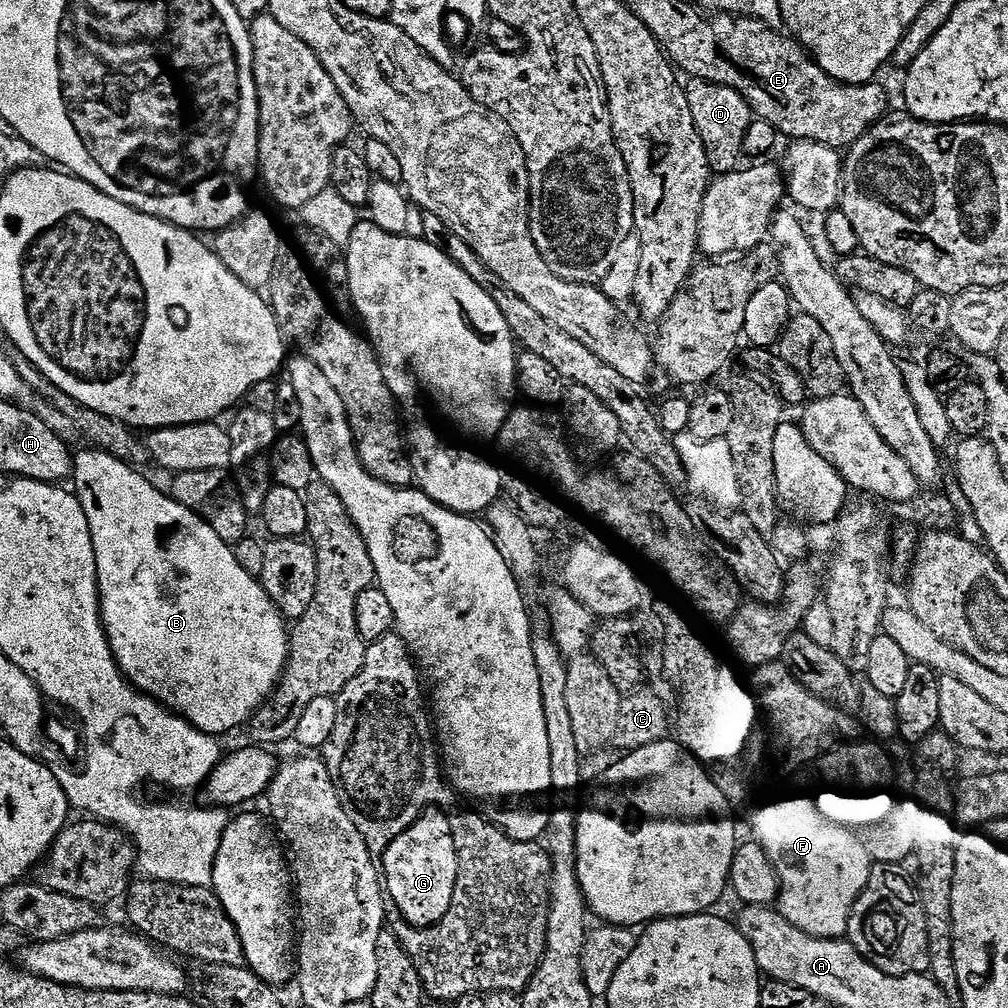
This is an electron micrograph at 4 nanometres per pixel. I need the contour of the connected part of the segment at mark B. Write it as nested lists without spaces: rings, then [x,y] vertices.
[[[80,450],[75,453],[72,465],[71,479],[76,480],[74,495],[80,499],[82,510],[86,510],[86,522],[90,526],[90,534],[94,542],[94,558],[98,566],[98,586],[100,587],[100,618],[104,622],[104,633],[112,647],[116,664],[125,678],[146,696],[163,704],[170,712],[175,712],[186,722],[190,722],[198,730],[208,736],[224,738],[227,732],[240,728],[249,723],[254,715],[269,697],[276,691],[284,667],[288,665],[288,645],[290,643],[290,628],[280,611],[274,606],[266,594],[263,584],[255,575],[252,576],[240,565],[235,556],[233,545],[227,544],[198,514],[186,510],[178,501],[172,499],[167,491],[159,492],[146,477],[143,471],[133,465],[122,462],[110,454],[99,450]]]

